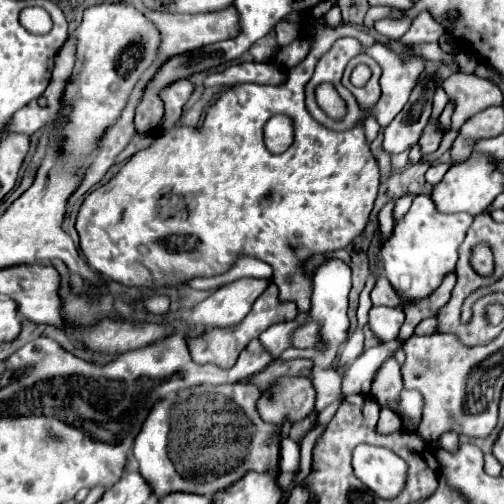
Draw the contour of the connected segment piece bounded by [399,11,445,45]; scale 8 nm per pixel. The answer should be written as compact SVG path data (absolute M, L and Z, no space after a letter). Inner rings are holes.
M423 11L413 20L412 26L399 42L404 45L438 42L444 32L444 28L432 18L431 14Z

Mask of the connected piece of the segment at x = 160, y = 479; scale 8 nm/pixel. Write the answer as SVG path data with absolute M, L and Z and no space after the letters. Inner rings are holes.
M248 380L244 382L236 382L236 384L222 384L222 386L212 386L212 384L202 384L202 386L196 386L196 388L190 388L186 392L182 392L180 396L170 396L170 398L164 398L160 400L160 404L154 406L152 414L148 414L140 434L136 436L134 440L134 458L138 460L138 470L140 474L144 476L144 480L148 480L150 488L152 488L152 494L160 500L172 492L188 492L188 494L206 494L206 496L214 496L216 492L228 488L230 484L238 482L240 478L244 478L248 472L270 472L270 474L276 474L278 468L280 468L280 442L278 442L278 436L276 436L276 426L270 424L270 422L264 422L256 410L256 404L260 400L260 396L264 394L264 390L256 384L250 384Z

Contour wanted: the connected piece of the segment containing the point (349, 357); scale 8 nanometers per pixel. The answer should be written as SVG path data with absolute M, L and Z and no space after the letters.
M356 328L356 332L352 334L352 338L346 342L346 348L344 352L340 352L340 364L350 364L354 358L358 358L362 354L362 342L364 342L364 336L362 336L362 330Z

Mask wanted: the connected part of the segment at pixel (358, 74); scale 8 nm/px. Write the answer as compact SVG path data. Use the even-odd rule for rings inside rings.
M360 64L352 71L350 80L354 86L362 87L366 83L366 79L369 79L370 77L370 69L366 65Z

